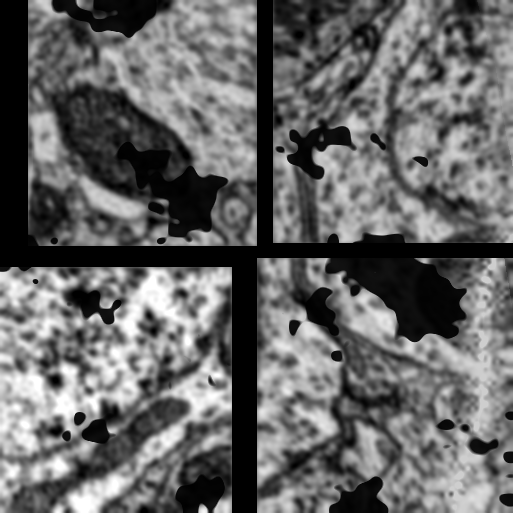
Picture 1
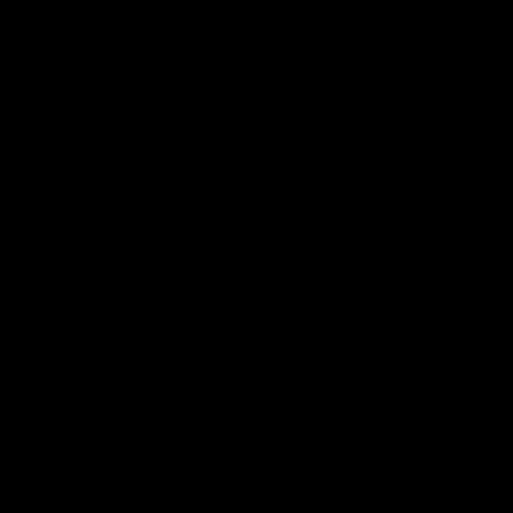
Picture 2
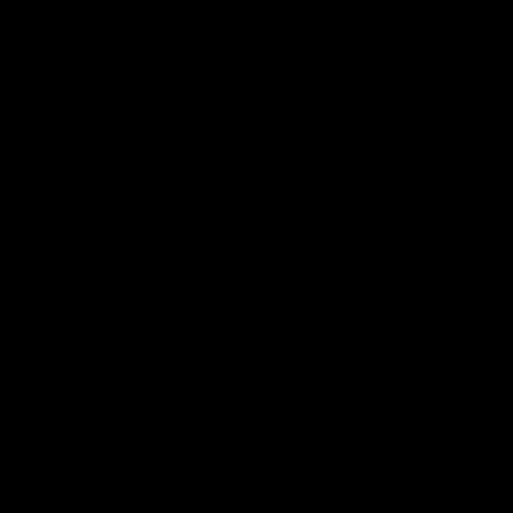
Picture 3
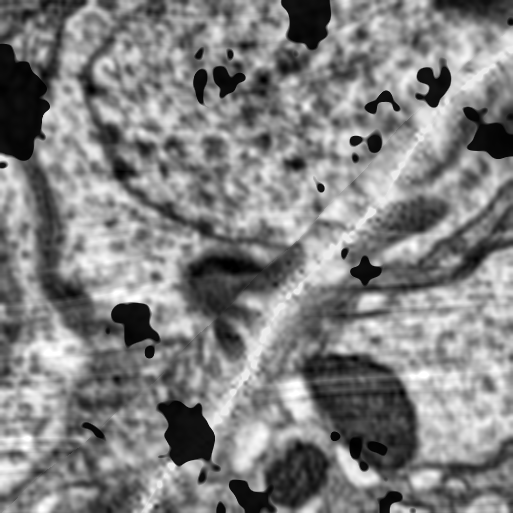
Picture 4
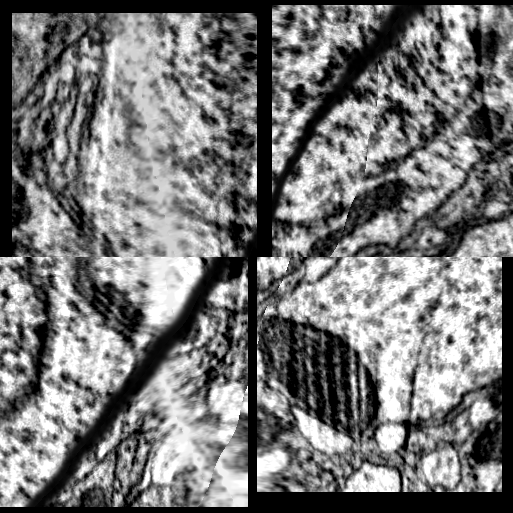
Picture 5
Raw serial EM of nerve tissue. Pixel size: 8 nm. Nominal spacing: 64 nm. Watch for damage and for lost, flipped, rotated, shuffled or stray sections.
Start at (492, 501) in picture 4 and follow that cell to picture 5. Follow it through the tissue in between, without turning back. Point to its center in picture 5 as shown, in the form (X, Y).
(443, 467)

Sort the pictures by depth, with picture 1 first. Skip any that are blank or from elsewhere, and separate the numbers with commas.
1, 4, 5

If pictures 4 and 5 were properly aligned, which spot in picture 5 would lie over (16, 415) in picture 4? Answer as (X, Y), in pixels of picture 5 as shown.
(47, 433)

